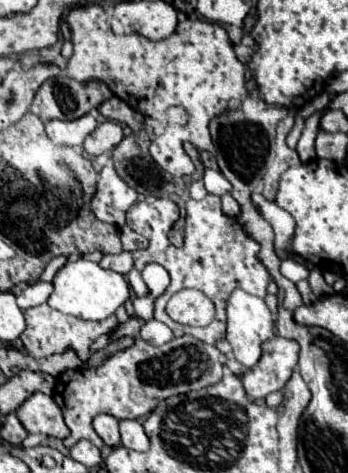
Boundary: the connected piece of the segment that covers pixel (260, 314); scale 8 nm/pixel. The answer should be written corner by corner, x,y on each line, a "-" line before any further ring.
235,289
227,301
227,341
233,347
233,353
239,363
243,363
247,369
251,369
259,359
261,359
261,345
267,339
275,337
275,323
269,307
261,297
249,295
243,289

